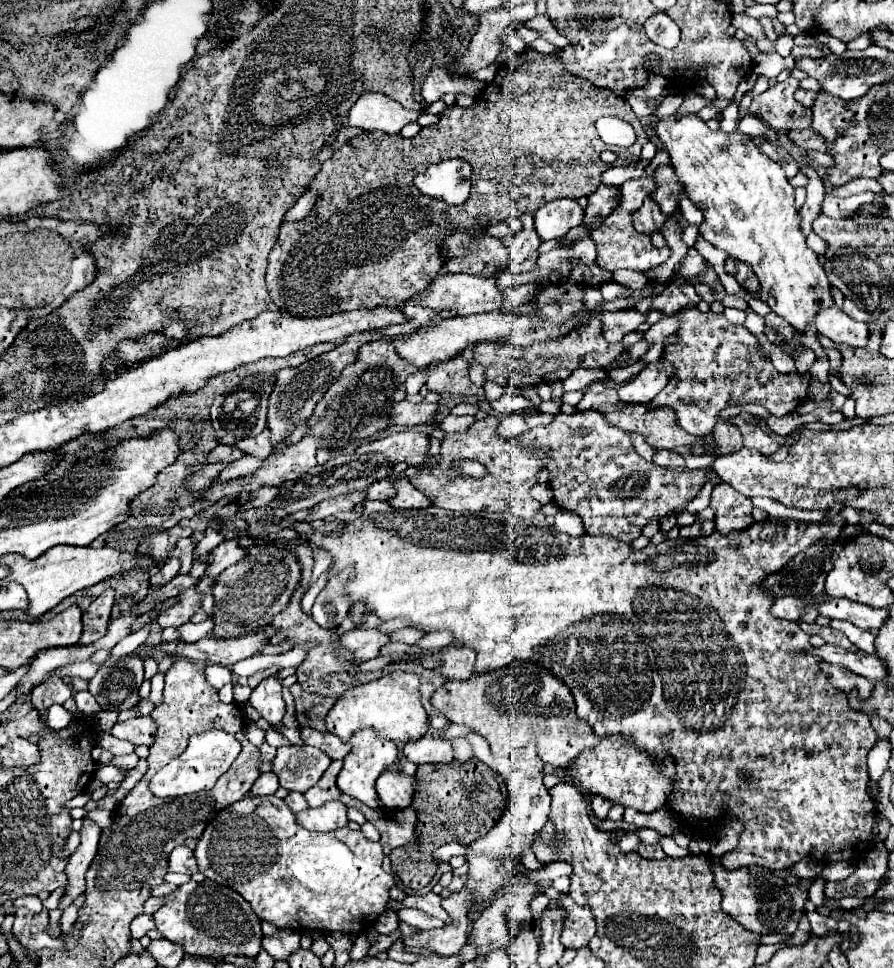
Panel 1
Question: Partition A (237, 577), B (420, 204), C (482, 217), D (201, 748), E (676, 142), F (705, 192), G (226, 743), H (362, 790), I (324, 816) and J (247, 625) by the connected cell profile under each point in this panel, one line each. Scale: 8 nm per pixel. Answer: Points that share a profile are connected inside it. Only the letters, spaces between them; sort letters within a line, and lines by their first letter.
A J
B C
D G
E F
H
I

